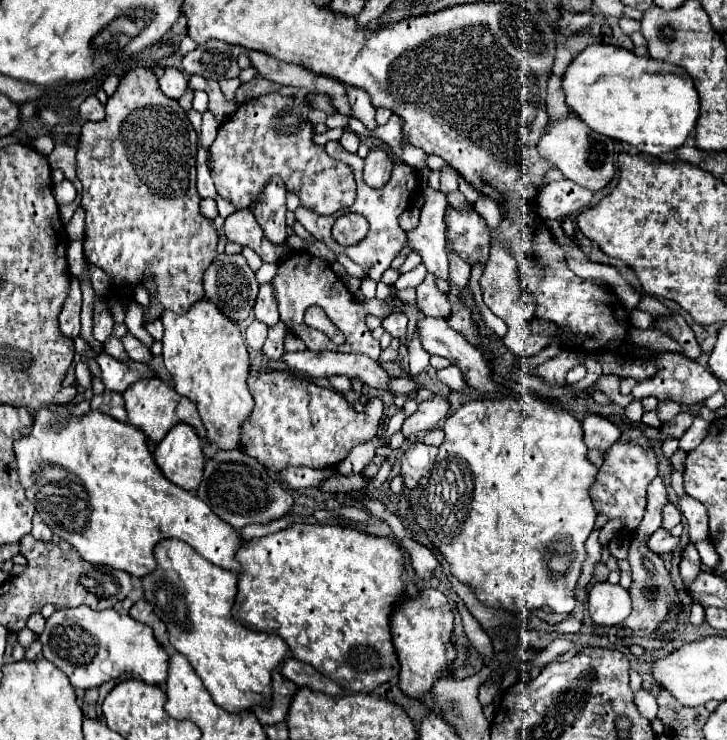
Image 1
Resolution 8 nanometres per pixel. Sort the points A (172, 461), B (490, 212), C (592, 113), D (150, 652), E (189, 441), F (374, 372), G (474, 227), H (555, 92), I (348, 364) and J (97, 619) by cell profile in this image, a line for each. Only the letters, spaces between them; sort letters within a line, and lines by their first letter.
A E
B
C
D J
F I
G
H

